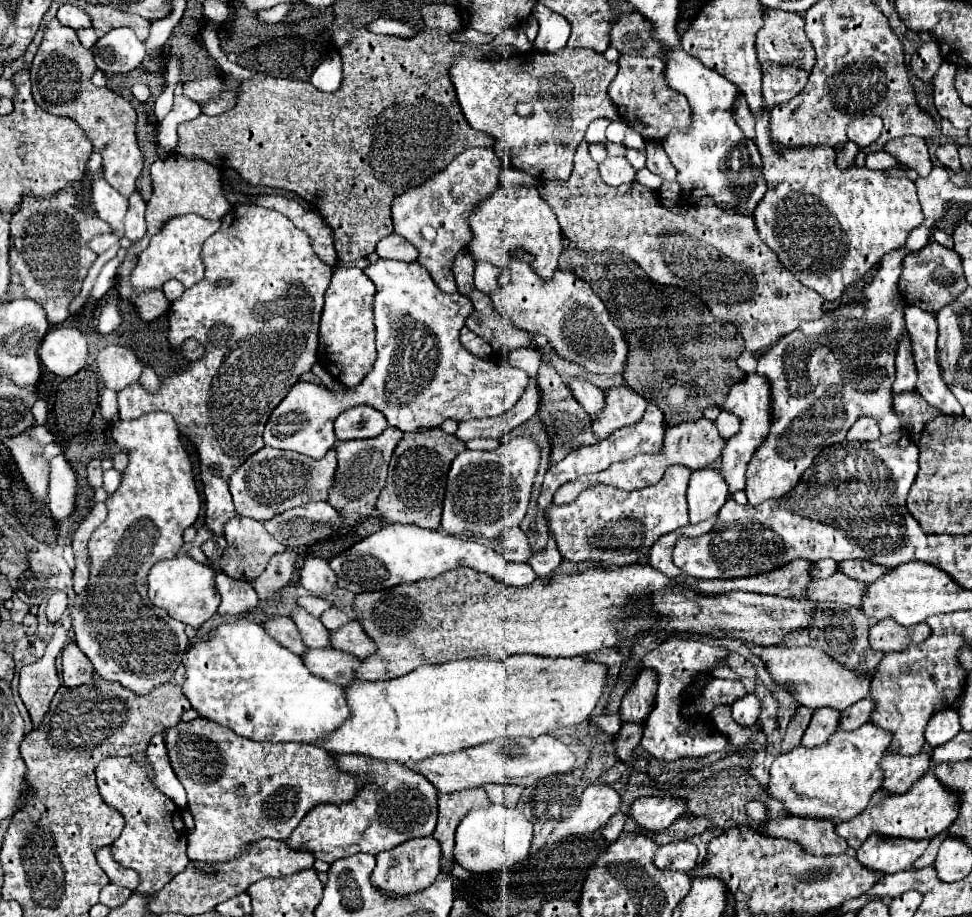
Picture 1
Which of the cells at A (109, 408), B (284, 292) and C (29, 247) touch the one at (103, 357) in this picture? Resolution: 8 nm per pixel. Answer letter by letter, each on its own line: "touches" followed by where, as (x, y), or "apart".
A: touches (109, 388)
B: touches (127, 385)
C: apart

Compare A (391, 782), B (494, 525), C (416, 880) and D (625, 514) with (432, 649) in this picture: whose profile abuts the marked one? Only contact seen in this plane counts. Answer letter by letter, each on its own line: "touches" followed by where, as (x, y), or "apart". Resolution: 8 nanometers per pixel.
A: apart
B: apart
C: apart
D: touches (623, 565)

